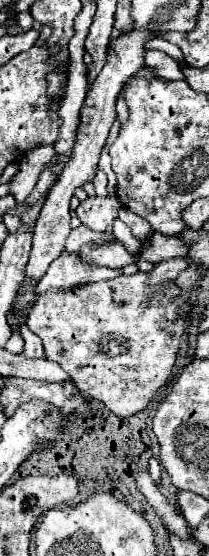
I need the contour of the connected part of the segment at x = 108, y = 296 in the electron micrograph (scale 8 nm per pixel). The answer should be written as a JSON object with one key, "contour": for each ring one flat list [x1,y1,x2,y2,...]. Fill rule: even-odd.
{"contour":[[173,258,161,264,155,264,153,272,142,273,121,278,91,282,85,286,77,286,73,290,63,288,49,288,45,290,33,304,33,308,27,314,27,326,33,334,37,334,45,348,45,358,51,362,57,362,77,384,79,392,101,400,113,414,117,416,133,416,147,408,155,396,155,392,167,382,171,376,171,368,177,358,181,334,185,330,185,318,177,314,177,308,181,304,181,298,169,304,169,300,163,294,163,282,175,280,179,272,187,268,185,258],[149,288,155,288,159,296,151,298,151,308,145,304,145,294]]}

